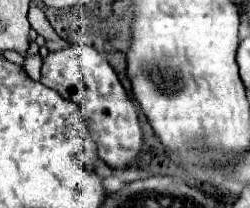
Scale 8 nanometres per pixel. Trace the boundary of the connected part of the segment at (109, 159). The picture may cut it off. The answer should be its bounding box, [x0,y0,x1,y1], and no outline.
[42,44,142,168]

